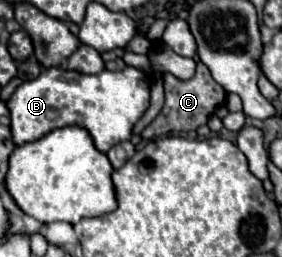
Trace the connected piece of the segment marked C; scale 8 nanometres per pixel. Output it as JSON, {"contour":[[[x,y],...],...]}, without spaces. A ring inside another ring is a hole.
{"contour":[[[198,62],[196,66],[196,74],[190,80],[180,80],[172,74],[164,74],[164,90],[166,90],[166,104],[160,110],[160,114],[154,118],[154,122],[150,126],[146,126],[146,130],[142,132],[144,140],[154,140],[158,136],[164,136],[168,132],[186,132],[186,130],[196,130],[198,126],[206,124],[208,116],[226,100],[226,92],[224,88],[210,76],[210,70],[206,68],[206,64]]]}

